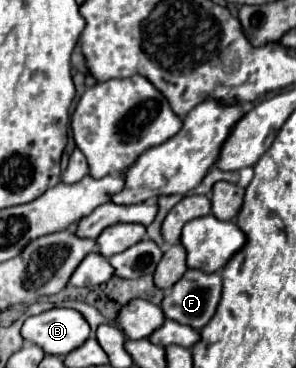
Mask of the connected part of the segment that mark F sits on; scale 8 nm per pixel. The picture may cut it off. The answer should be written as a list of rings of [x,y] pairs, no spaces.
[[[187,269],[185,275],[163,297],[161,309],[167,319],[203,329],[215,315],[221,299],[221,275],[201,269]]]

